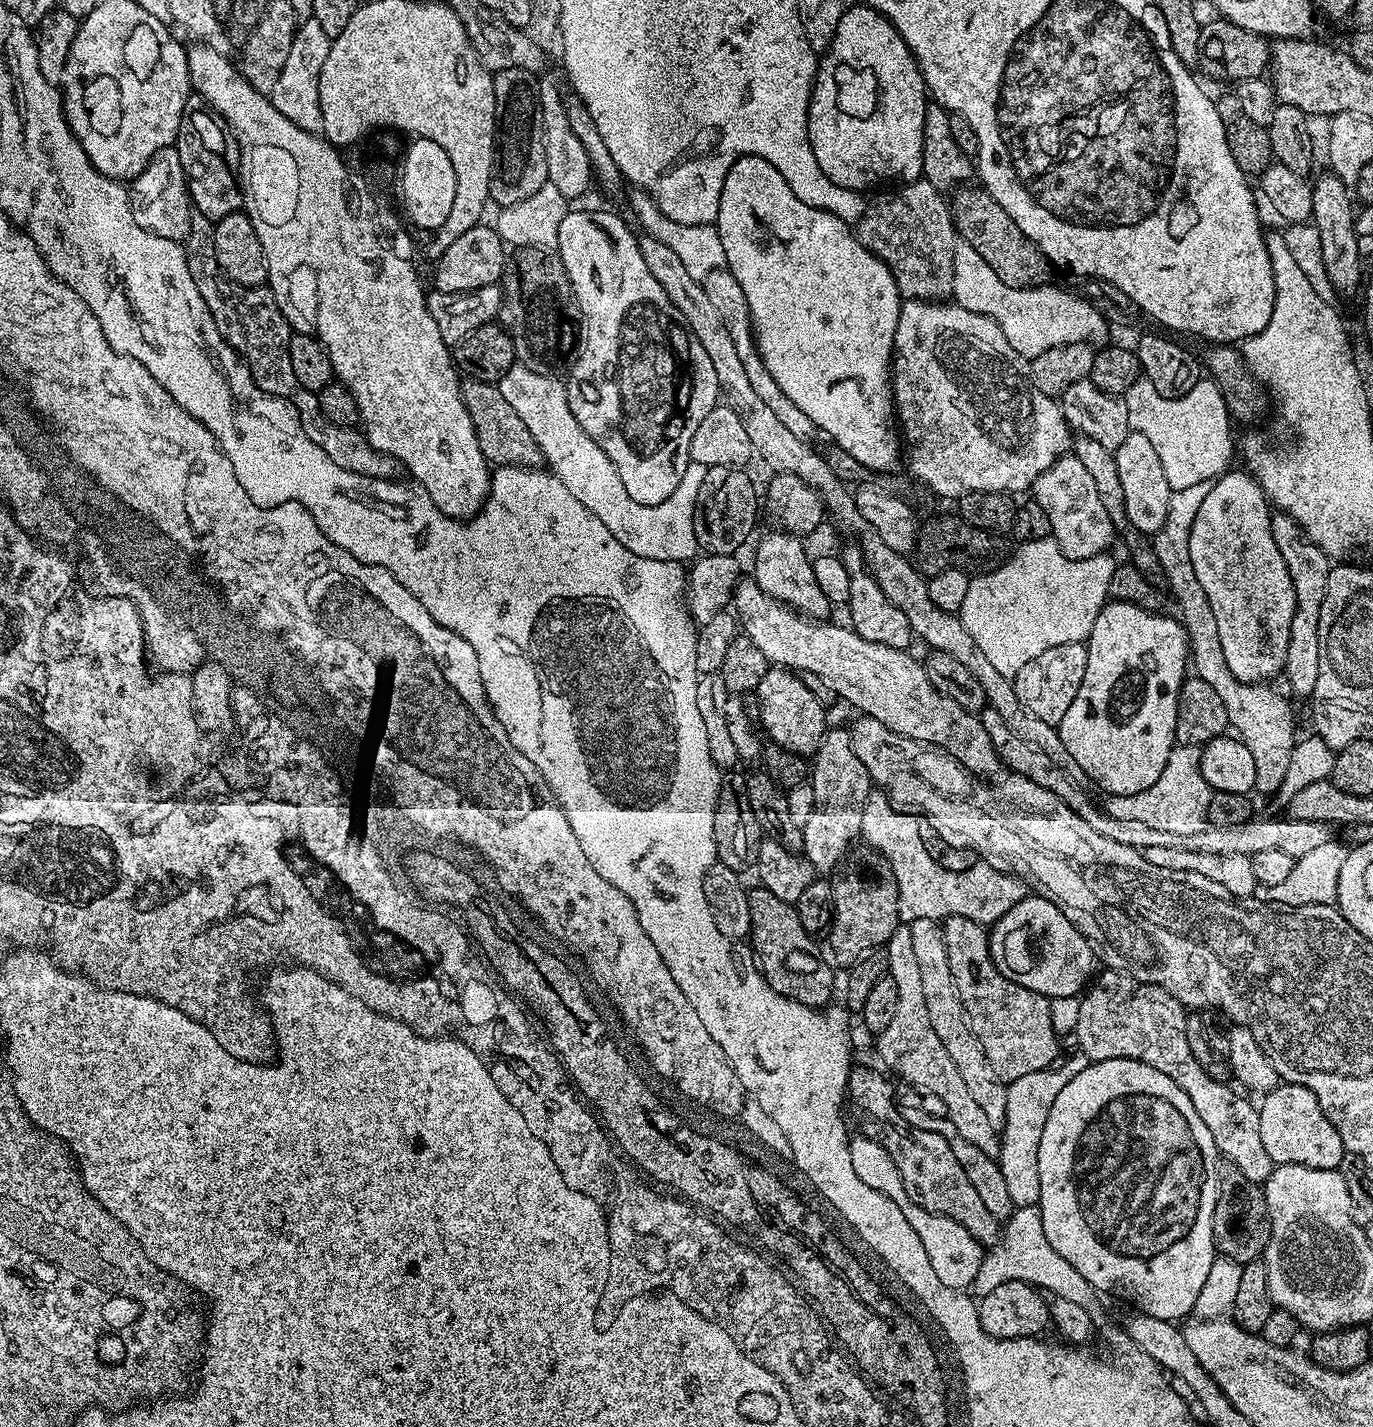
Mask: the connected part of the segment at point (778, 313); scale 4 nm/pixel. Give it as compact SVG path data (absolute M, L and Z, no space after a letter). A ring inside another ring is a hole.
M743 156L734 162L734 166L730 166L722 182L722 198L718 206L715 226L718 230L718 238L722 238L725 265L728 271L734 274L738 286L742 288L744 307L754 329L754 340L756 336L756 344L760 347L758 355L764 369L771 374L772 380L778 382L778 390L782 390L782 394L786 394L786 398L790 398L790 402L794 402L794 406L798 406L798 410L802 410L802 414L806 414L810 422L814 422L816 429L821 433L825 432L831 443L842 447L855 461L860 462L873 474L891 473L891 468L902 460L902 436L898 431L896 405L892 399L892 347L894 330L898 326L900 317L902 297L892 271L873 252L866 250L866 246L862 246L849 221L840 220L826 210L806 206L806 202L802 202L802 198L798 198L798 194L794 194L794 190L786 186L786 178L782 178L782 174L778 174L778 170L774 170L774 166L766 162L766 158Z

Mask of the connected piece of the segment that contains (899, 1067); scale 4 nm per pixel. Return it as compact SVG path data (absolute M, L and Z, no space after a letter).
M907 926L897 928L896 933L888 939L888 966L890 979L898 990L898 1010L894 1010L894 1018L890 1018L890 1026L878 1034L880 1040L876 1048L880 1051L880 1060L883 1067L897 1081L905 1080L924 1092L940 1099L943 1111L948 1120L954 1122L956 1132L966 1138L978 1150L986 1155L996 1158L1000 1154L1000 1138L998 1130L990 1126L986 1114L978 1107L976 1100L970 1095L962 1074L954 1067L950 1054L946 1054L946 1046L934 1034L934 1026L930 1026L930 1013L926 1010L926 994L922 994L922 977L918 970L918 961L914 955L913 944L910 939L910 930Z

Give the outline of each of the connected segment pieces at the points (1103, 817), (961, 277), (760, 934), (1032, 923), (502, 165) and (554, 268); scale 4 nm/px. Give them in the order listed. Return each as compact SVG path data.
M985 707L979 713L979 718L984 724L986 734L990 734L990 742L994 746L994 750L1000 755L1001 765L1005 769L1008 768L1009 773L1030 778L1034 782L1038 782L1038 786L1063 796L1066 806L1070 806L1070 810L1074 810L1074 814L1078 814L1078 818L1082 818L1082 822L1090 822L1090 826L1094 826L1094 830L1098 830L1098 834L1106 834L1106 838L1114 838L1114 842L1122 842L1122 846L1141 850L1147 850L1150 846L1177 847L1178 837L1174 834L1166 834L1162 830L1153 830L1150 826L1143 825L1142 822L1126 822L1108 815L1101 805L1099 808L1084 793L1085 789L1081 785L1069 780L1068 775L1057 764L1050 762L1038 750L1034 750L1034 746L1022 742L1022 738L1018 738L1018 734L1014 734L1014 730L1010 730L1010 726L1006 726L1006 722L1002 722L1002 718L993 708Z
M957 243L954 254L954 282L952 296L955 303L971 312L981 312L994 320L1006 334L1006 342L1018 350L1018 354L1031 358L1047 348L1073 342L1097 342L1110 331L1105 313L1088 300L1067 292L1064 288L1051 288L1044 282L1028 288L1011 288L997 274L973 246Z
M762 886L755 887L748 888L752 923L750 941L752 940L752 948L756 951L754 960L761 976L778 994L811 1008L823 1009L831 1001L828 999L832 996L833 965L820 957L820 952L816 949L817 941L802 926L802 918L798 918L795 907L774 898L770 890Z
M1029 894L1022 902L1010 906L1010 910L991 925L988 945L994 966L1003 976L1010 978L1010 982L1018 982L1018 986L1026 986L1026 990L1034 990L1051 999L1079 997L1093 979L1092 967L1098 964L1096 951L1088 939L1074 927L1070 918L1066 918L1066 914L1062 914L1062 910L1058 910L1058 906L1054 906L1054 902L1039 894Z
M511 68L495 73L492 78L496 103L496 153L492 159L492 177L488 195L501 209L525 201L548 183L546 146L542 142L540 123L540 80L536 72Z
M517 248L505 259L504 274L498 283L502 294L498 323L508 331L508 337L514 342L517 361L524 364L526 370L534 370L534 374L550 376L559 373L559 368L563 369L573 359L578 348L578 328L577 325L576 328L572 325L572 312L574 316L572 283L559 255L549 254L540 249Z

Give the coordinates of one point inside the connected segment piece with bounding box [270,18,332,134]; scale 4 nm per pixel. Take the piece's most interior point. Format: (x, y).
(295, 95)

